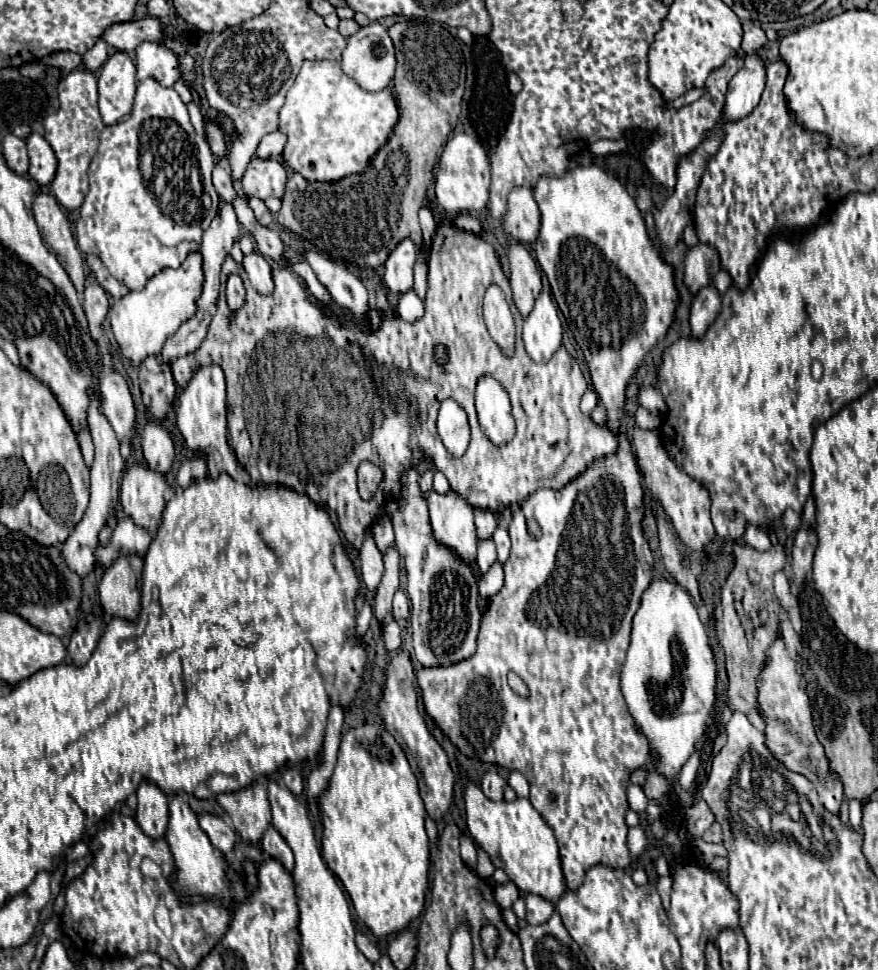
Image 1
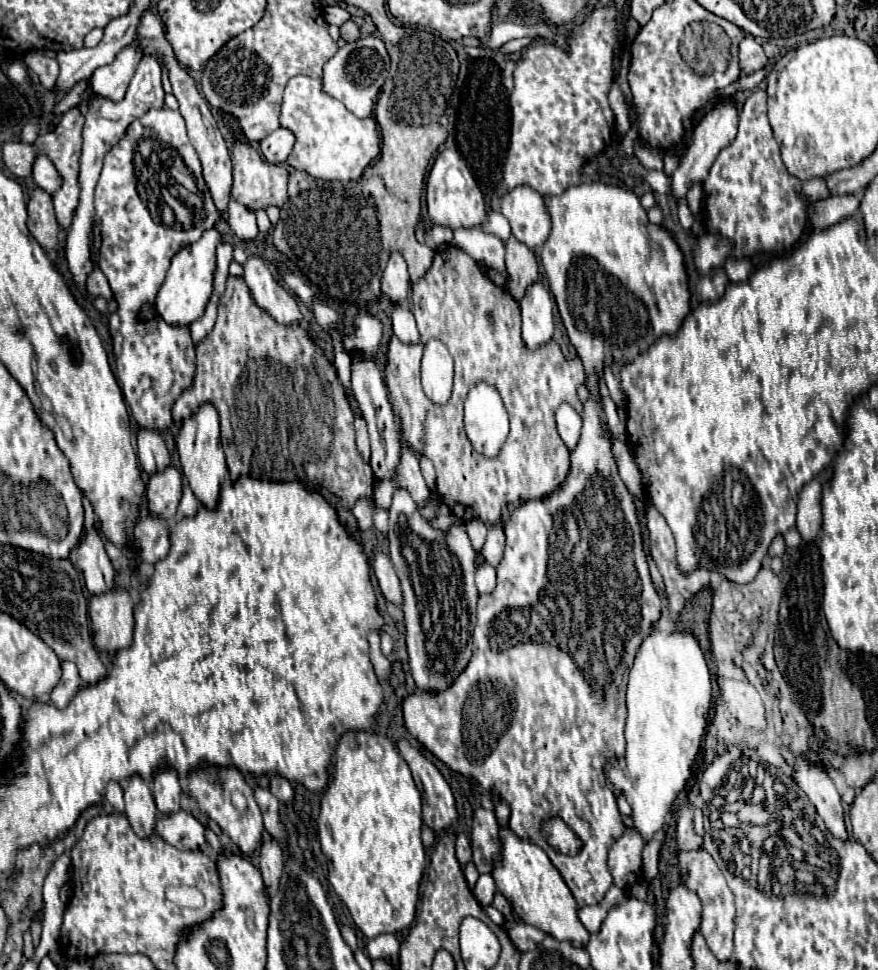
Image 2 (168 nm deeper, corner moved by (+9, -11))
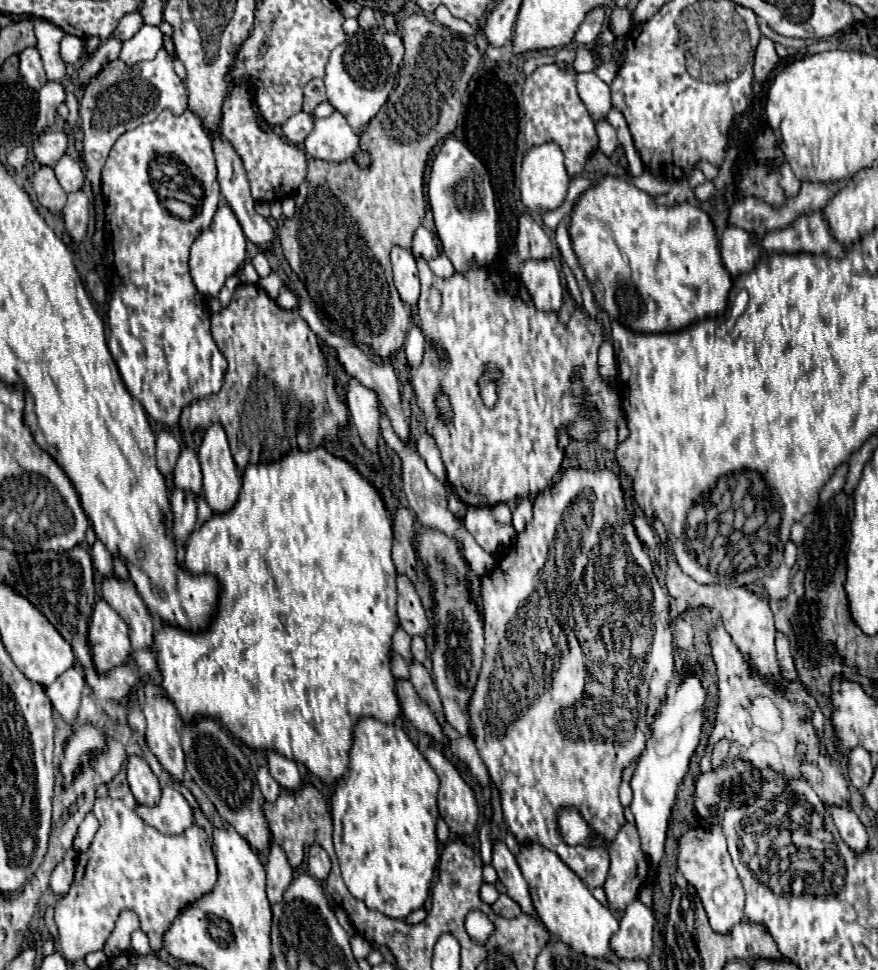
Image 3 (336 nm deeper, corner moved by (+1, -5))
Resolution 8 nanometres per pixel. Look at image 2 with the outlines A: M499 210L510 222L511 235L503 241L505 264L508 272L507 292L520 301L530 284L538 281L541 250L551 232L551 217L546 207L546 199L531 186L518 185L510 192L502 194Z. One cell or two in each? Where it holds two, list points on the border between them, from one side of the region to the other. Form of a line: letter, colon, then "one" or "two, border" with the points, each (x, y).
A: two, border (511, 235), (526, 243), (538, 256)

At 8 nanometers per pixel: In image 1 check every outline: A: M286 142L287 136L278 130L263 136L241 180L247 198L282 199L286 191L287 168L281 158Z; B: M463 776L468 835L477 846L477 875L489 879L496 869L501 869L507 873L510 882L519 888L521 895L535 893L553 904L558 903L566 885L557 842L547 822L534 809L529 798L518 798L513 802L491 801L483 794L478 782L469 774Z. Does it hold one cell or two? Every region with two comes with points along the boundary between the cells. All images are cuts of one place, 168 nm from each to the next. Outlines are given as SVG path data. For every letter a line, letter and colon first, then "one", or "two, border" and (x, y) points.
A: two, border (254, 157), (267, 158), (280, 159)
B: two, border (477, 848), (479, 847), (488, 856), (490, 862), (496, 868)

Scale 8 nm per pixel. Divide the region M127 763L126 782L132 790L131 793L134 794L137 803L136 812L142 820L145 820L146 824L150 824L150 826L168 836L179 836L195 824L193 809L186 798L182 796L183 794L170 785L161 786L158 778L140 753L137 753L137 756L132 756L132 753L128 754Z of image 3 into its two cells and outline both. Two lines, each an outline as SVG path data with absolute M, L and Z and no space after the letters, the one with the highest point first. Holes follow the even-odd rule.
M128 754L127 784L130 786L137 805L154 807L161 798L161 785L149 764L141 757Z
M170 785L161 787L161 798L154 807L137 805L138 816L168 836L179 836L195 824L192 807L180 792Z

